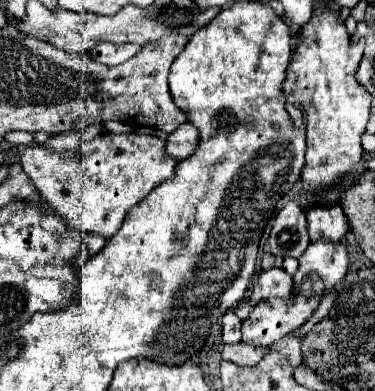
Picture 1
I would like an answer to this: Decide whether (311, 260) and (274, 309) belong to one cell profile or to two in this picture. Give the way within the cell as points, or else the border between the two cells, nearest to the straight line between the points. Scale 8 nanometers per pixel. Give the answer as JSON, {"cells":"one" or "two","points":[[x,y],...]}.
{"cells":"two","points":[[294,293],[301,293],[306,277],[314,274],[324,284],[324,291],[319,295],[320,300]]}

